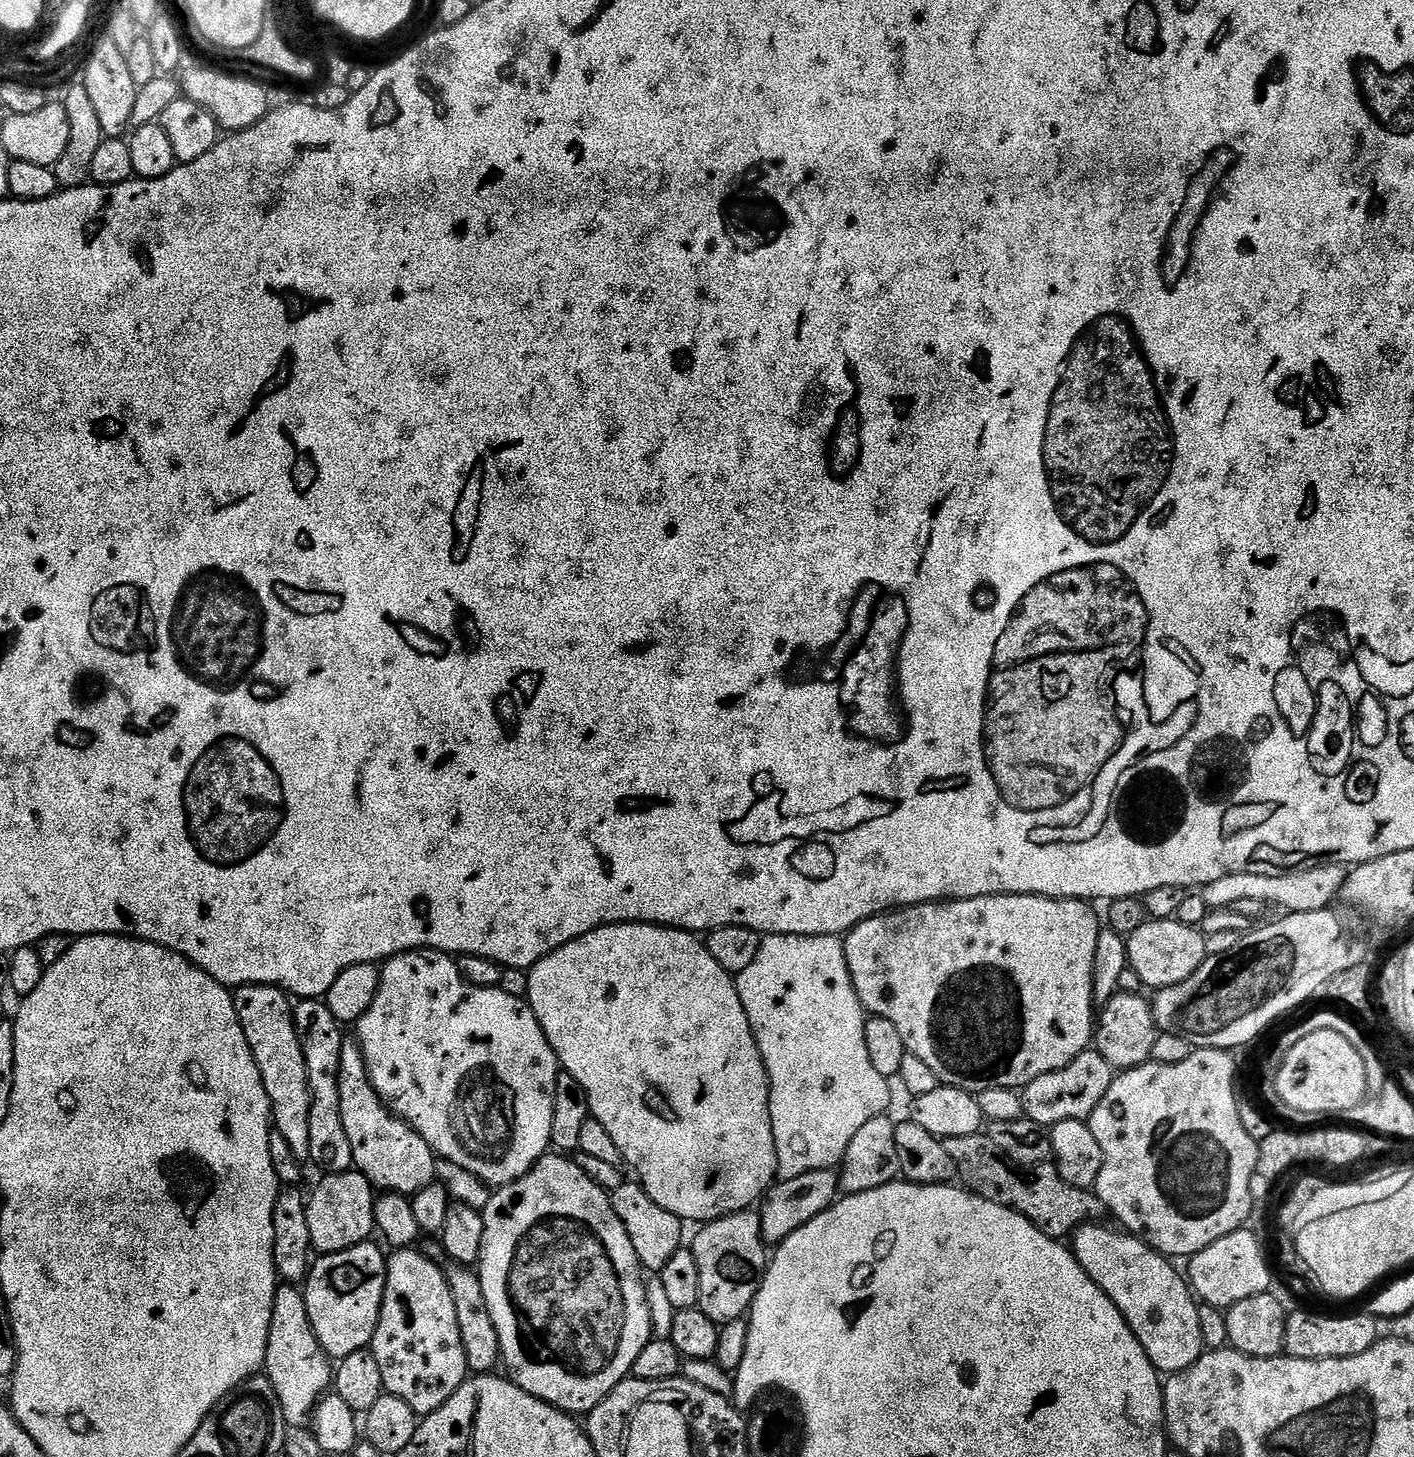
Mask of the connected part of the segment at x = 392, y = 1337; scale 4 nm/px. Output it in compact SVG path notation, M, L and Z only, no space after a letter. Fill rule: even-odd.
M415 1247L398 1248L388 1256L386 1290L370 1350L380 1367L385 1393L402 1398L420 1418L442 1407L469 1379L444 1268Z

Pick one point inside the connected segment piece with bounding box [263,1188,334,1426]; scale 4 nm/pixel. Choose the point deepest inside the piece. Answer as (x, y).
(300, 1371)

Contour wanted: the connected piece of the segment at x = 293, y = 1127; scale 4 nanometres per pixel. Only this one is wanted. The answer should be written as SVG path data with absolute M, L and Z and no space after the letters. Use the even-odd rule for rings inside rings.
M241 984L235 989L234 999L238 1010L238 1022L242 1022L246 1042L250 1042L254 1062L258 1062L258 1070L262 1074L262 1086L266 1086L266 1098L270 1098L274 1130L282 1134L282 1138L286 1138L286 1143L289 1144L297 1160L307 1161L310 1150L310 1086L308 1085L306 1058L298 1042L298 1030L294 1030L293 1001L287 992L275 988L273 984Z

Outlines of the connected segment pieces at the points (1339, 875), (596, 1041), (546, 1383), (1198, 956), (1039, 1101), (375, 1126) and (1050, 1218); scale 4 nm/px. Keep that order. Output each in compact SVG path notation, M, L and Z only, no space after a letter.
M1316 862L1311 866L1304 866L1299 870L1288 870L1283 874L1277 874L1275 876L1267 876L1266 874L1250 874L1249 872L1243 872L1242 874L1226 874L1226 878L1218 878L1218 882L1210 882L1209 884L1205 884L1203 888L1199 889L1198 895L1200 895L1200 897L1204 899L1209 910L1228 910L1232 902L1242 901L1242 899L1245 898L1252 898L1254 900L1257 900L1257 902L1262 902L1263 904L1265 904L1265 906L1272 906L1272 904L1277 904L1278 907L1284 908L1280 910L1283 910L1285 913L1309 912L1310 910L1322 910L1323 908L1329 907L1329 905L1333 903L1331 900L1334 899L1335 896L1337 899L1337 896L1343 891L1345 875L1345 869L1341 867L1341 865L1333 864L1331 862Z
M611 924L590 934L582 934L582 938L574 942L566 942L566 946L554 950L549 956L543 956L535 966L527 969L527 974L526 999L556 1059L560 1061L561 1069L570 1073L574 1082L586 1090L591 1119L606 1126L610 1138L614 1138L618 1150L622 1150L624 1164L640 1175L639 1183L648 1196L658 1202L658 1206L670 1210L670 1214L685 1222L707 1222L751 1209L767 1193L777 1174L766 1066L762 1062L758 1042L750 1030L750 1018L746 1018L742 998L738 998L733 973L722 970L722 966L714 962L707 943L699 935L684 932L681 928L664 928L660 924Z
M545 1154L522 1179L497 1187L482 1211L485 1233L482 1234L478 1271L482 1290L486 1293L486 1306L490 1306L490 1318L494 1318L494 1330L498 1330L500 1354L503 1367L508 1367L507 1375L519 1388L526 1390L534 1398L559 1408L562 1412L592 1412L594 1406L598 1406L598 1402L605 1400L610 1390L614 1390L614 1386L629 1379L634 1358L642 1354L642 1346L646 1346L654 1336L648 1309L646 1276L642 1271L638 1254L634 1254L634 1242L630 1242L626 1226L620 1221L618 1214L614 1214L611 1195L599 1188L590 1178L590 1174L586 1174L586 1170L577 1166L575 1159L564 1154Z
M1149 918L1138 930L1126 938L1128 942L1128 967L1142 978L1145 989L1169 988L1194 974L1202 966L1206 955L1206 936L1199 927L1184 924L1178 919L1154 920Z
M1080 1052L1066 1066L1050 1074L1042 1074L1042 1078L1034 1078L1034 1082L1026 1085L1022 1090L1024 1116L1045 1126L1066 1120L1087 1121L1094 1114L1094 1106L1098 1106L1098 1102L1106 1098L1106 1090L1110 1090L1113 1075L1110 1062L1106 1062L1100 1052Z
M345 1039L342 1046L338 1078L338 1106L342 1110L342 1126L350 1138L352 1163L381 1193L397 1192L399 1196L413 1197L436 1180L436 1161L432 1147L407 1120L395 1115L376 1093L368 1077L364 1055L355 1039Z
M977 1134L966 1138L950 1138L944 1141L946 1154L950 1154L950 1162L954 1162L956 1175L962 1181L963 1187L969 1192L976 1193L977 1196L986 1198L998 1206L1013 1208L1016 1212L1021 1212L1030 1223L1042 1234L1052 1237L1053 1240L1063 1241L1071 1237L1072 1233L1085 1222L1096 1222L1101 1219L1100 1215L1105 1215L1104 1203L1097 1197L1095 1191L1078 1186L1070 1186L1066 1178L1062 1178L1060 1171L1056 1169L1055 1163L1045 1162L1043 1164L1016 1164L1013 1160L1004 1157L1002 1150L990 1142L987 1134Z

